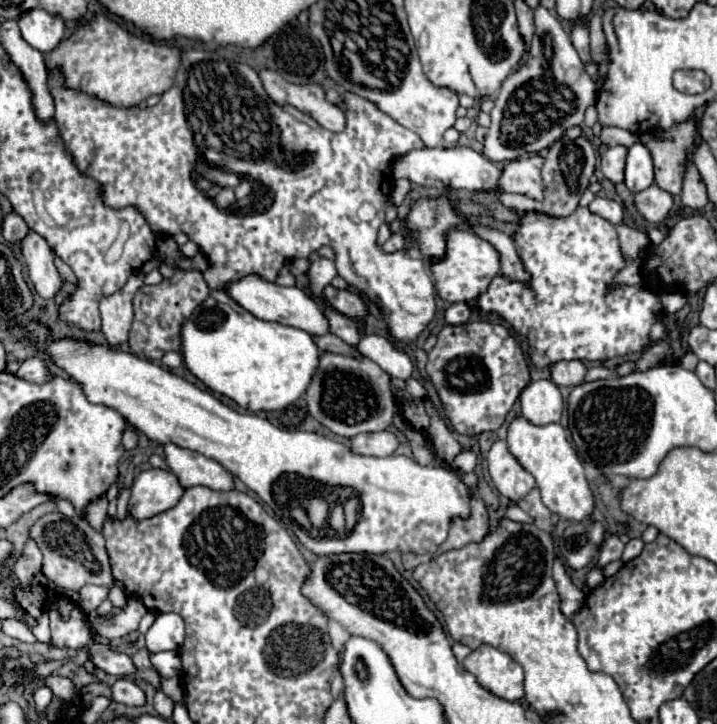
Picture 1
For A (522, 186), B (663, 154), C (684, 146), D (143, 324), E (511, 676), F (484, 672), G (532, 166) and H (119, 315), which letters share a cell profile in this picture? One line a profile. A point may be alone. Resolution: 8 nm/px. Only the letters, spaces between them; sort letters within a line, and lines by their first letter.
A G
B C
D
E F
H

